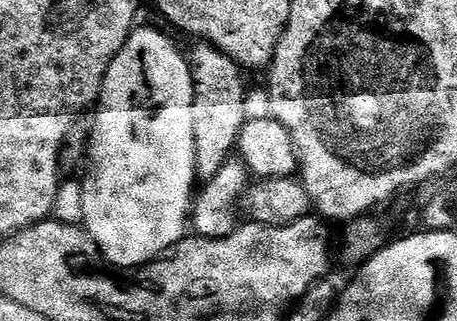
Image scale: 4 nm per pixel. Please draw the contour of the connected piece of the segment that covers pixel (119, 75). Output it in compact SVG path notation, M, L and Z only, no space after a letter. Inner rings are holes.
M132 29L131 34L127 37L127 43L123 45L121 52L113 60L113 64L109 64L109 72L105 72L105 80L99 93L97 109L94 111L94 114L96 113L95 123L91 126L91 146L89 142L85 150L87 175L82 175L81 178L83 199L85 200L85 216L83 217L82 227L86 230L88 236L95 241L98 253L101 255L104 263L110 264L112 267L118 268L123 272L127 272L130 266L138 268L164 257L168 251L183 241L189 230L189 211L193 206L193 191L197 186L197 179L195 177L193 80L191 79L191 67L187 65L184 51L179 51L161 31L139 29Z

